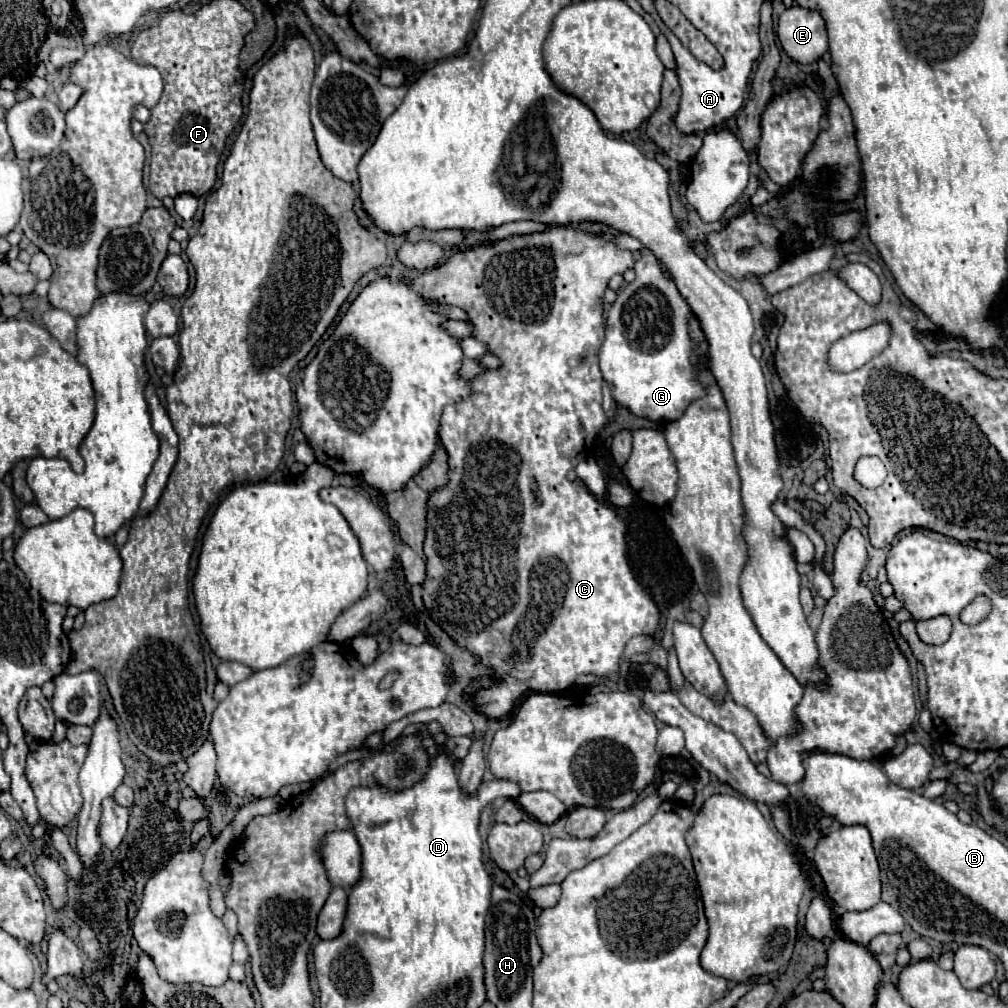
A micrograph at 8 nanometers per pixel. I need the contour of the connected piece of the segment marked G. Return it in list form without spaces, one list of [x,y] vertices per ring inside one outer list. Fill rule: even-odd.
[[[645,252],[635,262],[635,280],[617,292],[617,300],[613,302],[607,326],[605,326],[605,340],[599,348],[599,368],[603,374],[603,380],[611,388],[613,400],[633,412],[635,416],[645,416],[651,420],[665,420],[673,422],[683,416],[685,408],[707,394],[705,386],[697,380],[695,370],[703,368],[705,364],[691,364],[691,352],[695,348],[695,342],[689,336],[689,320],[691,312],[687,302],[681,298],[675,284],[663,276],[663,270],[657,262],[657,258],[649,252]],[[623,318],[637,318],[637,328],[623,328]]]

